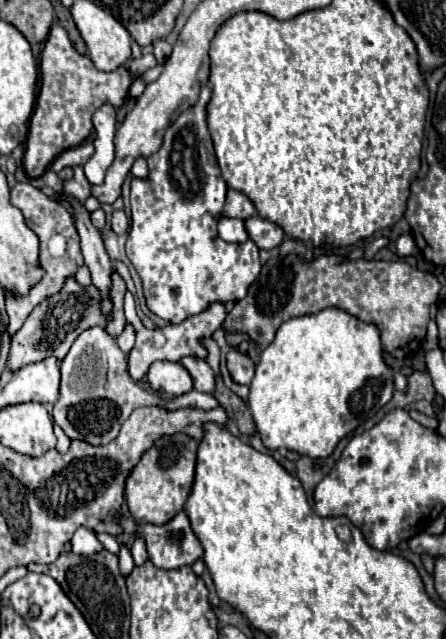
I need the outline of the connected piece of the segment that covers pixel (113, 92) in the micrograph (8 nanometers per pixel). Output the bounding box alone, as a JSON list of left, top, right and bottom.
[23,26,131,176]

